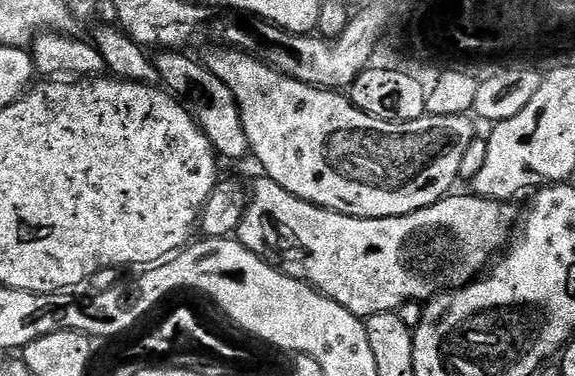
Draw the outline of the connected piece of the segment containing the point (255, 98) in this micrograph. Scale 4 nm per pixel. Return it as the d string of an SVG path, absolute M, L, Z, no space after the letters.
M233 47L218 48L222 49L214 49L207 57L204 57L206 69L212 71L212 75L216 75L216 79L220 79L220 83L224 83L224 87L228 87L228 91L232 91L240 111L244 135L250 144L249 152L252 154L252 157L254 153L255 159L262 164L261 172L276 183L280 183L280 187L284 187L284 191L288 191L316 207L324 207L328 211L336 211L340 215L380 219L381 217L399 217L400 215L408 215L409 213L420 211L424 207L442 200L443 197L453 190L450 188L459 180L460 162L463 160L465 151L468 150L468 145L476 137L476 131L474 131L473 123L469 121L471 119L469 116L444 115L443 117L432 117L427 115L415 121L372 119L372 115L368 115L350 104L349 96L343 95L341 92L292 79L288 75L276 71L272 66L265 65L263 61L259 61L258 58L251 56L251 54L243 53L240 49Z

